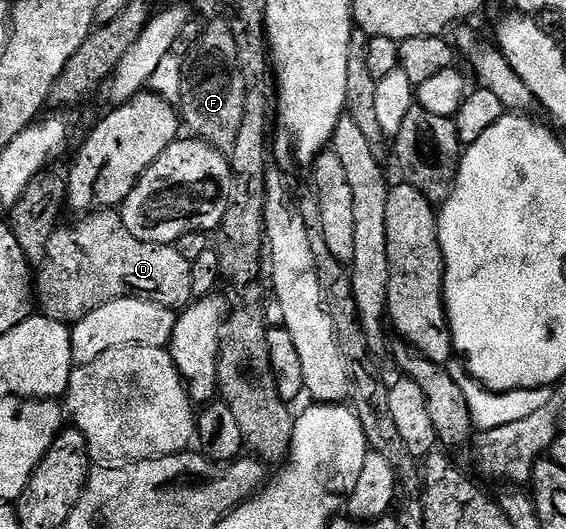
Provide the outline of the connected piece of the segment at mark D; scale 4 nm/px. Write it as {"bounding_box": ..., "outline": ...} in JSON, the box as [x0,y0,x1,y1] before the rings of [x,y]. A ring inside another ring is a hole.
{"bounding_box":[35,209,194,324],"outline":[[[101,209],[82,216],[71,227],[60,226],[48,240],[47,255],[35,275],[40,312],[55,322],[77,324],[103,303],[142,296],[181,311],[194,300],[191,291],[193,263],[183,259],[176,244],[147,243],[127,230],[115,209]]]}

